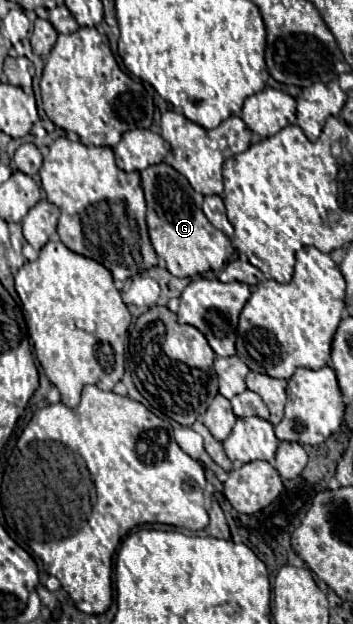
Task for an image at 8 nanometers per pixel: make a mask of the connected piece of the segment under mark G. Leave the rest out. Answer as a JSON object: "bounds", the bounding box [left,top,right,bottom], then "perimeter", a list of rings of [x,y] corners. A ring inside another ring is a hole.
{"bounds":[141,163,235,277],"perimeter":[[[167,163],[151,165],[141,171],[145,201],[147,201],[147,227],[153,249],[165,261],[167,271],[175,277],[195,277],[207,271],[221,269],[235,253],[229,237],[215,229],[201,211],[203,195],[197,193],[189,181]]]}

